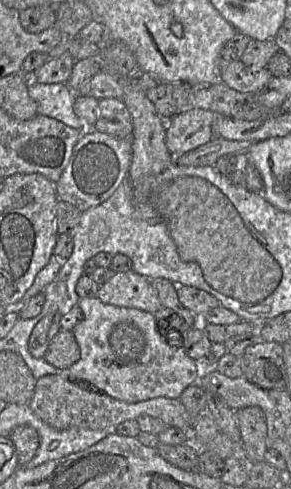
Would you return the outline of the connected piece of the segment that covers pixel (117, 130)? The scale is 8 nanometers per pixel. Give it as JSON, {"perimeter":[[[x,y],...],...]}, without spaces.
{"perimeter":[[[106,98],[98,102],[99,118],[93,129],[108,134],[116,139],[131,138],[132,120],[131,115],[121,99]]]}

